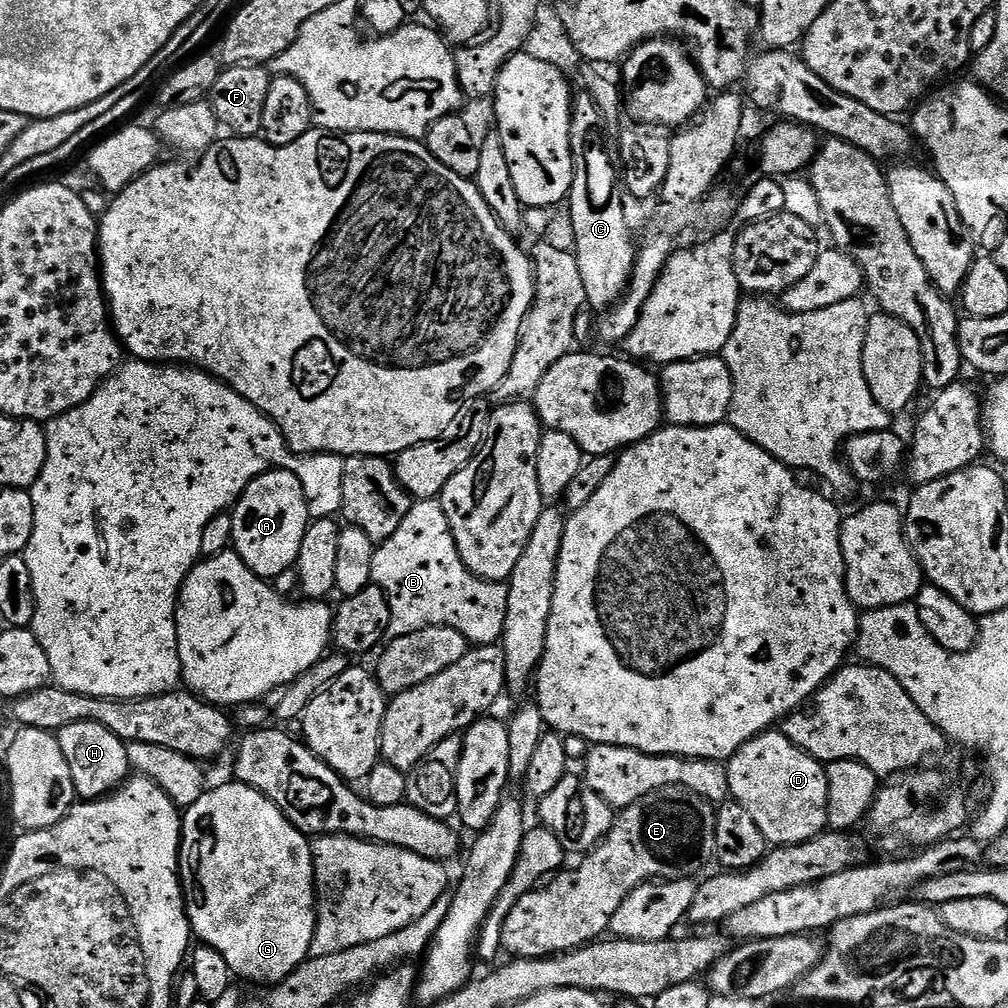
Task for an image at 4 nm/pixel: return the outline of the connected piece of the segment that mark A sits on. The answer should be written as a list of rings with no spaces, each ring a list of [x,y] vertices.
[[[273,468],[271,472],[254,478],[236,501],[230,515],[234,522],[232,548],[255,576],[272,582],[275,576],[295,565],[310,517],[302,482],[298,482],[294,474]]]

